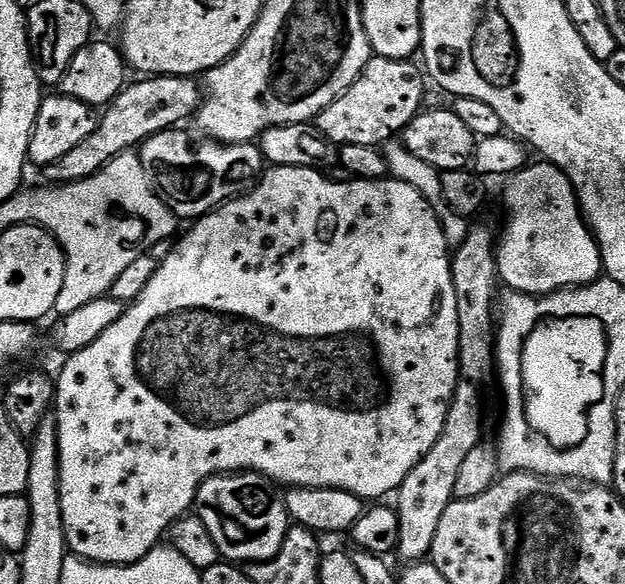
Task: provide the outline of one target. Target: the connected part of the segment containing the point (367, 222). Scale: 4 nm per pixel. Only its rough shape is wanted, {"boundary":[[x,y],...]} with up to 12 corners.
{"boundary":[[272,167],[56,379],[73,556],[211,475],[391,496],[461,382],[440,218]]}

